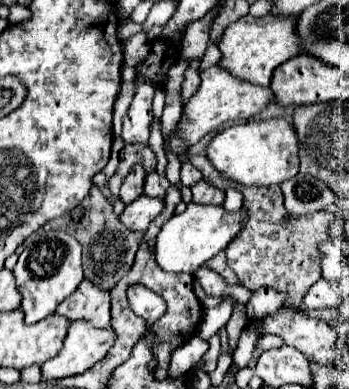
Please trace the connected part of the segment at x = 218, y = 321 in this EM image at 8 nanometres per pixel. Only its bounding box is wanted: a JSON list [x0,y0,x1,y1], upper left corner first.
[196,294,234,342]

